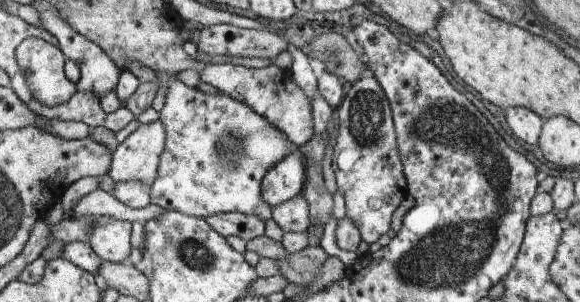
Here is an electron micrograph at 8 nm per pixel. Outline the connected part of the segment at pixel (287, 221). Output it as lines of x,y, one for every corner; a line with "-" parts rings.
301,194
274,207
273,217
284,232
305,233
311,225
310,205

